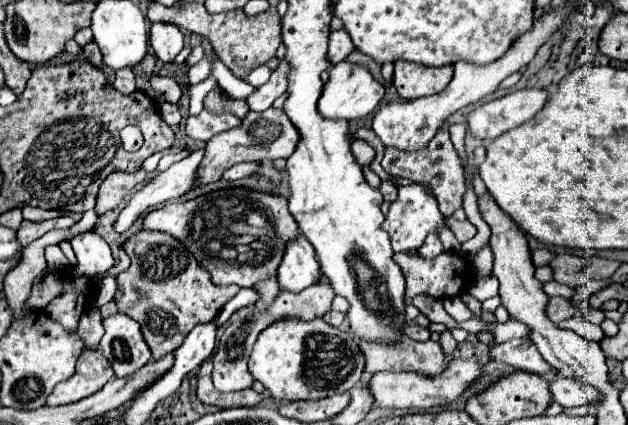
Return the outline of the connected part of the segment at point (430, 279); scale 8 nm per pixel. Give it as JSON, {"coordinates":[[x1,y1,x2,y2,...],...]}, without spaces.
{"coordinates":[[443,251,441,255,431,257,431,259,423,259,419,255,415,255,415,253,395,253,393,259,401,267,403,277,407,281,407,285,405,285,405,301,411,301,417,295,431,295,435,299,455,297,455,295,461,295,463,291,467,291,475,281,475,273,473,273,471,263,467,263,459,253]]}

